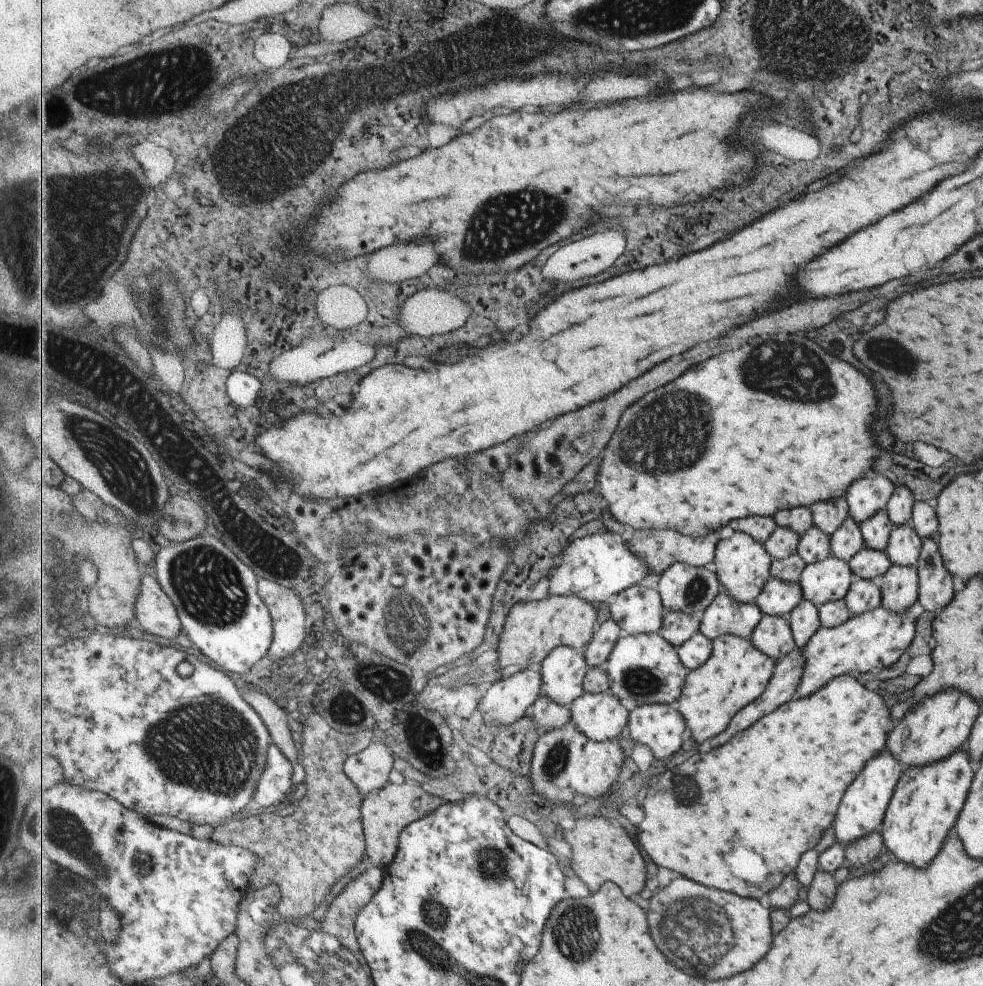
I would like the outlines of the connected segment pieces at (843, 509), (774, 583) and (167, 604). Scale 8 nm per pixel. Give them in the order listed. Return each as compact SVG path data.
M845 498L822 500L810 506L813 525L824 534L832 536L834 531L848 518L848 503Z
M773 576L764 589L763 595L757 600L766 616L789 617L803 597L803 589L799 582L786 582Z
M146 571L142 583L142 594L138 598L135 612L139 626L148 633L172 641L184 633L184 624L176 603L168 596L154 571Z

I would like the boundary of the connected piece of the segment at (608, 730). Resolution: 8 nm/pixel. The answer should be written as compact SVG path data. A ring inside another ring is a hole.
M585 692L571 707L572 720L596 742L618 740L633 713L613 692Z

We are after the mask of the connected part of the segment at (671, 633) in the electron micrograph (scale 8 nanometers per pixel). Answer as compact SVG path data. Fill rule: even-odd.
M670 611L666 615L661 634L679 648L701 631L701 622L702 618L686 612Z

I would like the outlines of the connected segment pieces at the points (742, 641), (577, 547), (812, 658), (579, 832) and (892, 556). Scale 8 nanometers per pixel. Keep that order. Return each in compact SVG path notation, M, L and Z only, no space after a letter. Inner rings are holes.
M732 634L715 640L712 658L702 668L691 671L683 695L676 703L688 721L689 734L694 740L700 745L726 732L732 720L767 691L778 664L776 658L764 654L751 638Z
M612 531L588 535L566 548L564 562L552 576L549 596L580 596L598 605L601 602L610 602L624 590L644 582L651 573L648 562L632 552L624 536Z
M880 605L876 610L851 616L842 626L822 628L802 648L806 660L800 678L797 698L808 698L838 676L848 675L852 670L870 672L888 668L902 656L902 653L916 636L916 623L912 612L894 614Z
M609 817L582 818L576 823L576 828L568 830L563 838L573 847L572 867L575 874L590 886L592 892L600 892L607 882L616 882L629 897L646 893L646 860L619 822Z
M911 524L893 526L886 545L886 556L894 566L917 566L922 548L921 538Z

